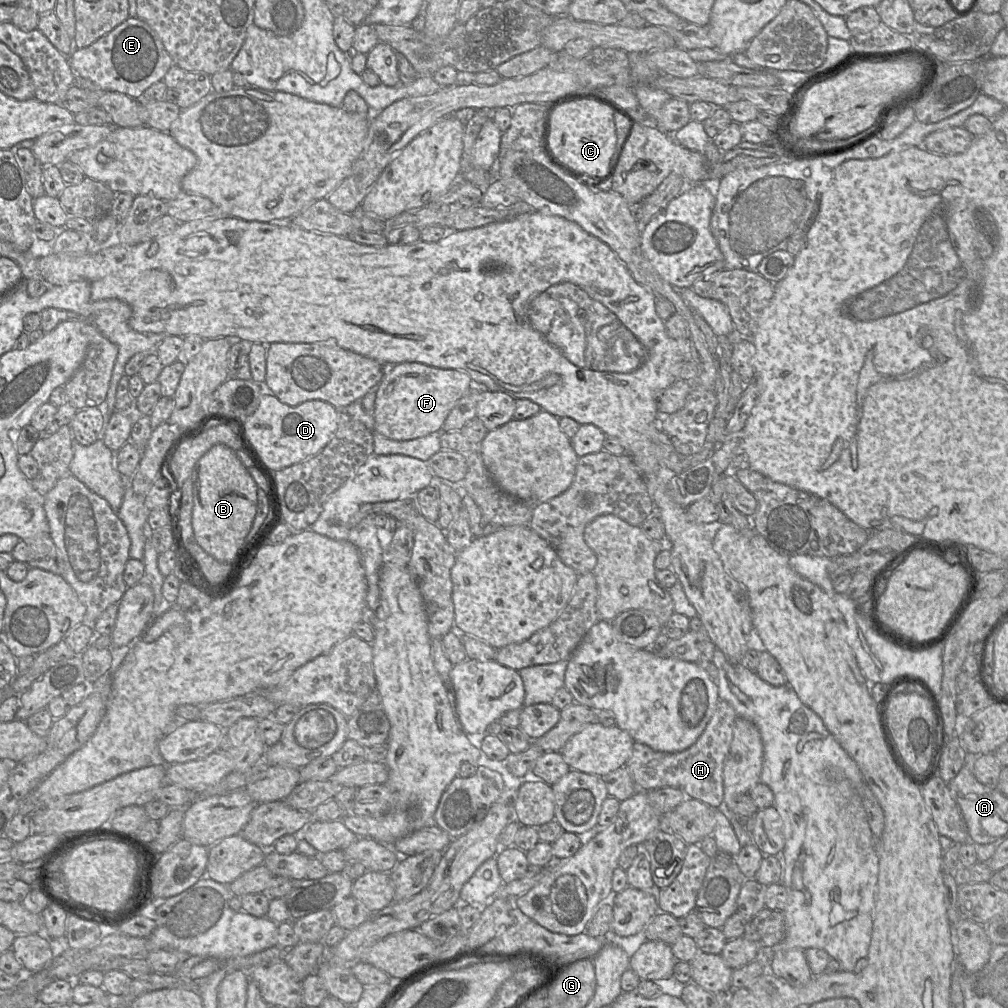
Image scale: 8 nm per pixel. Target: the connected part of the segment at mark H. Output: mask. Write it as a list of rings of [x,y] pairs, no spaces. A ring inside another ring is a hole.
[[[719,700],[714,713],[697,741],[689,748],[680,752],[660,752],[649,746],[635,742],[632,755],[626,762],[626,767],[638,790],[652,790],[662,787],[677,787],[683,790],[688,798],[697,799],[712,808],[720,806],[724,799],[723,768],[725,759],[730,750],[733,738],[733,727],[737,718],[733,707],[726,701]]]

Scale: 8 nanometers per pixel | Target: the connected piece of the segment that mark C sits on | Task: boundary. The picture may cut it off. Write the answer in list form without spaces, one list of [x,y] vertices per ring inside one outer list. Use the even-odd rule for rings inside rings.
[[[583,99],[563,104],[551,116],[547,144],[552,155],[573,172],[603,175],[611,168],[617,145],[615,115],[609,106],[595,100]]]

